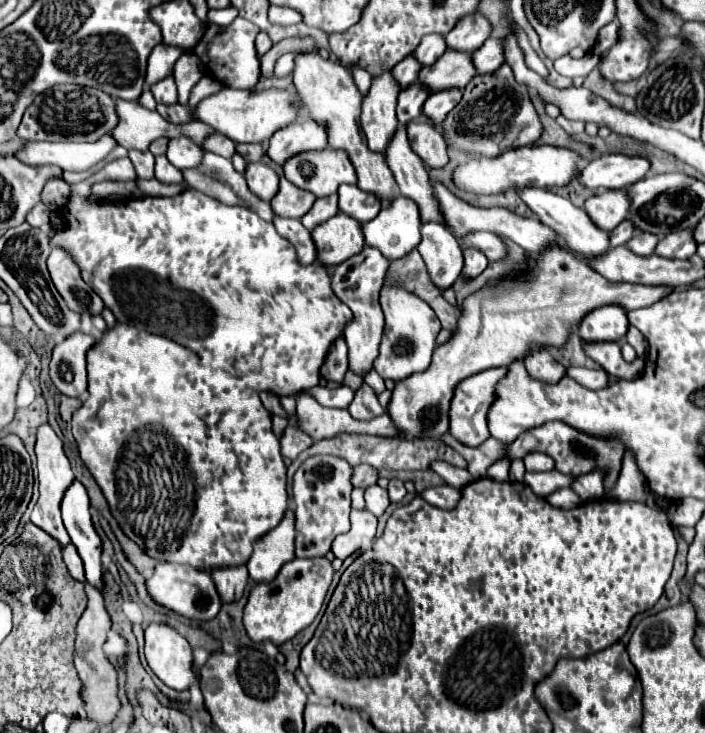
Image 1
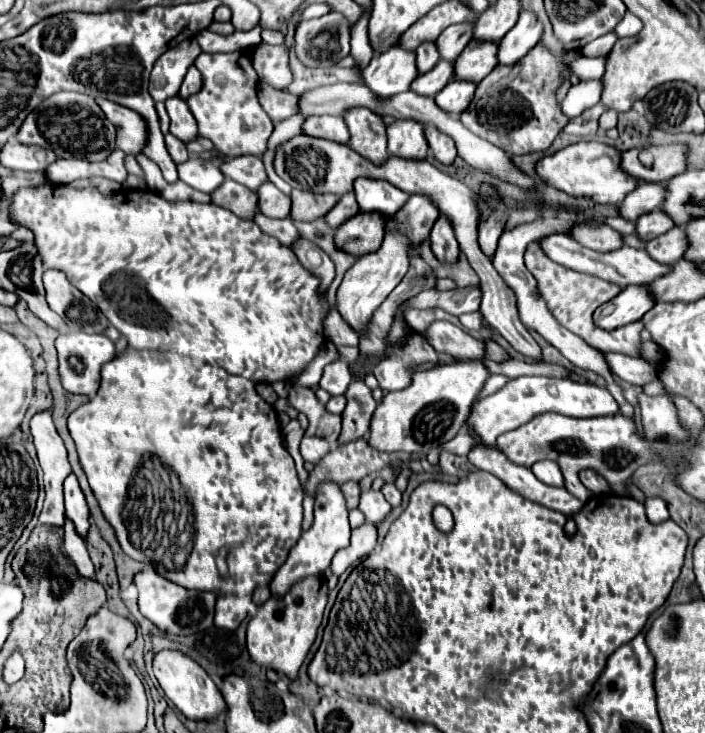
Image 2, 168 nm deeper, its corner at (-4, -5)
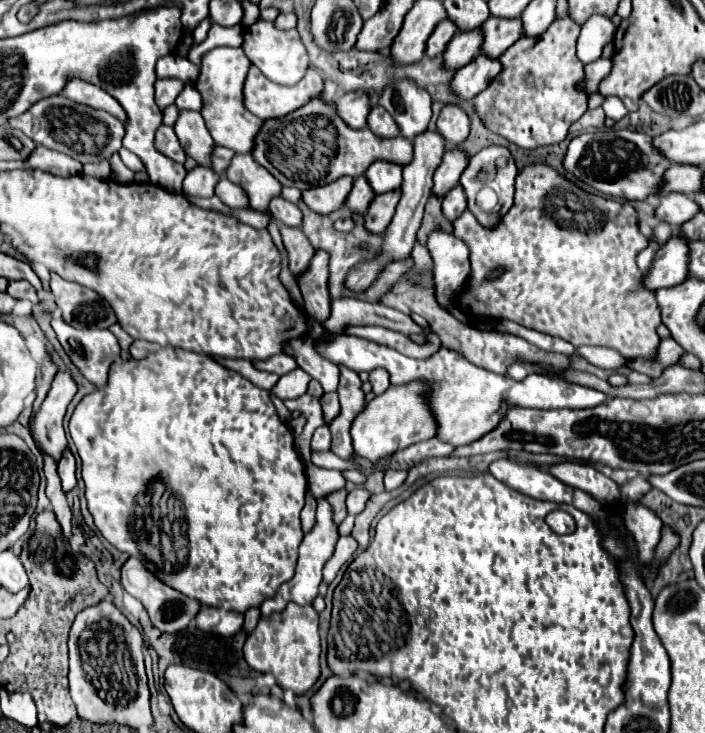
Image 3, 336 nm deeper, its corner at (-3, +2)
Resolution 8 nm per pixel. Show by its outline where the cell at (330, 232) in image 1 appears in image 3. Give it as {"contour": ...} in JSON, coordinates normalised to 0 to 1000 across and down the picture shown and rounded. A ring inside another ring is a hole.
{"contour":[[[567,259],[539,265],[528,273],[528,278],[522,281],[522,286],[516,292],[516,308],[522,311],[522,317],[542,319],[550,311],[565,273],[567,273]]]}

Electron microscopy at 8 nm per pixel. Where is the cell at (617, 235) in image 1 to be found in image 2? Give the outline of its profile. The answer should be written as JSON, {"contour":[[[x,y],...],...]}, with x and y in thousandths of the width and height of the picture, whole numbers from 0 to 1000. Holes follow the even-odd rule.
{"contour":[[[932,285],[932,288],[923,288],[921,293],[909,293],[909,299],[904,302],[904,321],[915,329],[923,329],[923,326],[946,318],[955,310],[957,310],[955,299],[943,288]]]}

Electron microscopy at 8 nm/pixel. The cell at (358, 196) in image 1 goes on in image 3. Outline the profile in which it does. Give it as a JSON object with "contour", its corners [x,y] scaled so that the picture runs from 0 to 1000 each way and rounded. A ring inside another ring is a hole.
{"contour":[[[536,218],[522,229],[519,243],[530,265],[559,262],[559,259],[567,259],[567,251],[570,251],[570,226]]]}

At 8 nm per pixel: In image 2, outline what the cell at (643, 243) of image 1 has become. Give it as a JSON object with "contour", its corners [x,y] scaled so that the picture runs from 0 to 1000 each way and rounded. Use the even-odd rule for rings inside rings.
{"contour":[[[955,310],[955,315],[946,315],[943,321],[923,326],[918,332],[918,345],[926,353],[935,353],[935,359],[955,362],[972,348],[974,337],[977,337],[977,329],[974,329],[972,315],[966,310]]]}

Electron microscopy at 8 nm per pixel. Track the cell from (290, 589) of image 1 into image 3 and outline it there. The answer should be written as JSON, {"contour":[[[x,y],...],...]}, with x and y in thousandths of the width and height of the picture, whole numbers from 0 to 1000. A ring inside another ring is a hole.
{"contour":[[[409,824],[397,838],[369,840],[363,857],[349,868],[346,898],[355,911],[386,920],[400,939],[411,939],[420,950],[434,944],[454,922],[451,835],[443,824]]]}

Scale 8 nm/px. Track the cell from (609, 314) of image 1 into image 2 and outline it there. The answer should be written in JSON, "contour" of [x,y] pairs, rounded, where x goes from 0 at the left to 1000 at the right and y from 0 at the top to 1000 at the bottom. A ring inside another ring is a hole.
{"contour":[[[892,389],[881,397],[881,402],[875,402],[875,408],[867,408],[864,413],[852,416],[844,424],[844,441],[852,443],[855,449],[872,449],[872,446],[881,446],[881,443],[909,435],[926,416],[929,416],[929,405],[926,405],[921,389]]]}

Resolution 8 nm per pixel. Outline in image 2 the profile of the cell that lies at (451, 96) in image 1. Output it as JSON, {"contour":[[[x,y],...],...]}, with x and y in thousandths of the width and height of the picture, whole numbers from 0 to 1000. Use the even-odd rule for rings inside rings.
{"contour":[[[643,108],[634,113],[634,119],[628,124],[620,127],[617,138],[634,154],[657,154],[665,146],[674,121],[677,121],[677,116],[668,111]]]}

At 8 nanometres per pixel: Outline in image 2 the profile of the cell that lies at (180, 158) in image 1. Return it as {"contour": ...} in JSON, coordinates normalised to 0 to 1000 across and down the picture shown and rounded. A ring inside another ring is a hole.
{"contour":[[[271,214],[262,222],[251,225],[254,231],[254,244],[260,250],[265,250],[268,255],[288,261],[288,263],[302,263],[316,247],[319,241],[313,239],[311,228],[299,220],[288,220],[282,214]]]}

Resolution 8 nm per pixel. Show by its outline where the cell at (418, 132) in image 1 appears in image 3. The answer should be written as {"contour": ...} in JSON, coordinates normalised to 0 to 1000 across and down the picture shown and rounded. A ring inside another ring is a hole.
{"contour":[[[630,145],[624,158],[621,158],[618,175],[621,175],[624,186],[630,186],[630,191],[650,199],[664,186],[664,177],[667,177],[664,175],[664,158],[647,145]]]}

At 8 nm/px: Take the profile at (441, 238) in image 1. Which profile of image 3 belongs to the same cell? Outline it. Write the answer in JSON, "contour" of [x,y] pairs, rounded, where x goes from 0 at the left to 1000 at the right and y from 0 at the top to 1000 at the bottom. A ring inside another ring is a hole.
{"contour":[[[655,254],[641,256],[630,273],[627,273],[627,292],[635,303],[647,300],[647,295],[652,295],[661,286],[661,265],[655,259]]]}

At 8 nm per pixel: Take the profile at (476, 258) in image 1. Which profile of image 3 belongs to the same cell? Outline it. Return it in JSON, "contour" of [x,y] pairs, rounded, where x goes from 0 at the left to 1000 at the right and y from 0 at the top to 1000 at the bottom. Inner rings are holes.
{"contour":[[[692,199],[687,205],[681,205],[667,221],[664,221],[664,229],[655,235],[655,243],[652,243],[652,254],[658,256],[661,262],[661,270],[664,270],[664,286],[681,300],[681,306],[687,306],[689,311],[701,311],[712,297],[715,292],[723,286],[726,281],[726,265],[729,265],[729,243],[732,243],[732,224],[729,224],[729,216],[726,210],[718,205],[718,202],[709,202],[709,199]],[[681,256],[698,256],[704,265],[706,265],[706,278],[701,281],[698,289],[684,289],[678,281],[675,281],[675,265]]]}

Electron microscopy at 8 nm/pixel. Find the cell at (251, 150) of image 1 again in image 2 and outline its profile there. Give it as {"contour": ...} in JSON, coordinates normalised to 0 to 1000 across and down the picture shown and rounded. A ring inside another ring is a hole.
{"contour":[[[330,214],[322,217],[319,222],[313,222],[313,236],[322,244],[330,244],[348,255],[353,255],[356,261],[365,263],[365,258],[379,247],[379,236],[373,228],[370,214]]]}

